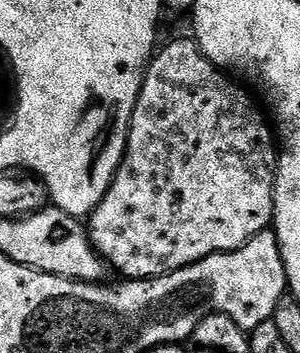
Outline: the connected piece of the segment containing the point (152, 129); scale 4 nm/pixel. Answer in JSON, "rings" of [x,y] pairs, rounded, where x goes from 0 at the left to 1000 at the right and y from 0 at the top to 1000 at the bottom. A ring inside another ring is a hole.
{"rings":[[[623,105],[623,110],[583,110],[570,125],[560,127],[560,133],[533,130],[527,142],[520,142],[500,184],[490,190],[490,218],[477,229],[470,263],[457,275],[457,297],[450,300],[443,331],[437,334],[437,363],[423,380],[423,431],[410,436],[410,453],[397,470],[397,487],[383,496],[383,510],[370,516],[370,533],[363,533],[350,547],[350,558],[337,569],[337,581],[323,581],[323,592],[313,598],[313,603],[307,603],[303,612],[297,612],[297,663],[303,671],[303,691],[317,697],[320,711],[343,725],[347,737],[353,737],[367,754],[373,745],[373,751],[383,754],[403,776],[410,776],[400,782],[420,785],[427,793],[440,793],[513,790],[523,779],[557,779],[570,768],[597,768],[607,762],[607,756],[643,751],[657,739],[670,739],[700,722],[733,722],[753,711],[783,711],[790,703],[810,700],[817,691],[823,691],[833,677],[857,671],[867,666],[867,660],[873,660],[873,654],[893,652],[893,646],[907,640],[910,623],[917,618],[917,473],[910,465],[923,450],[923,394],[910,380],[907,351],[893,346],[893,340],[890,351],[887,343],[877,340],[873,320],[863,317],[867,295],[860,289],[850,295],[847,286],[837,283],[837,269],[820,258],[820,252],[827,255],[820,244],[810,244],[810,249],[793,246],[793,241],[810,244],[787,232],[787,227],[773,221],[760,204],[737,201],[727,190],[713,190],[713,184],[707,184],[700,173],[677,159],[673,144],[663,139],[663,125],[650,119],[647,108]]]}

